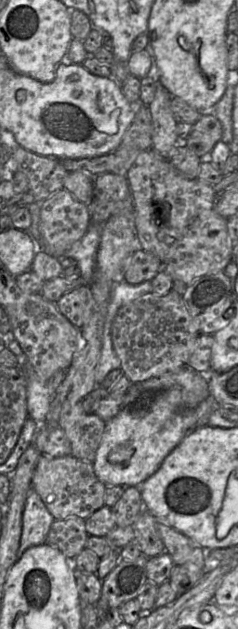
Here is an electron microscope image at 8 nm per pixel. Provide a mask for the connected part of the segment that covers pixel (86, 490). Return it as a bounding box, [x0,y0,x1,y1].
[32,455,107,520]

